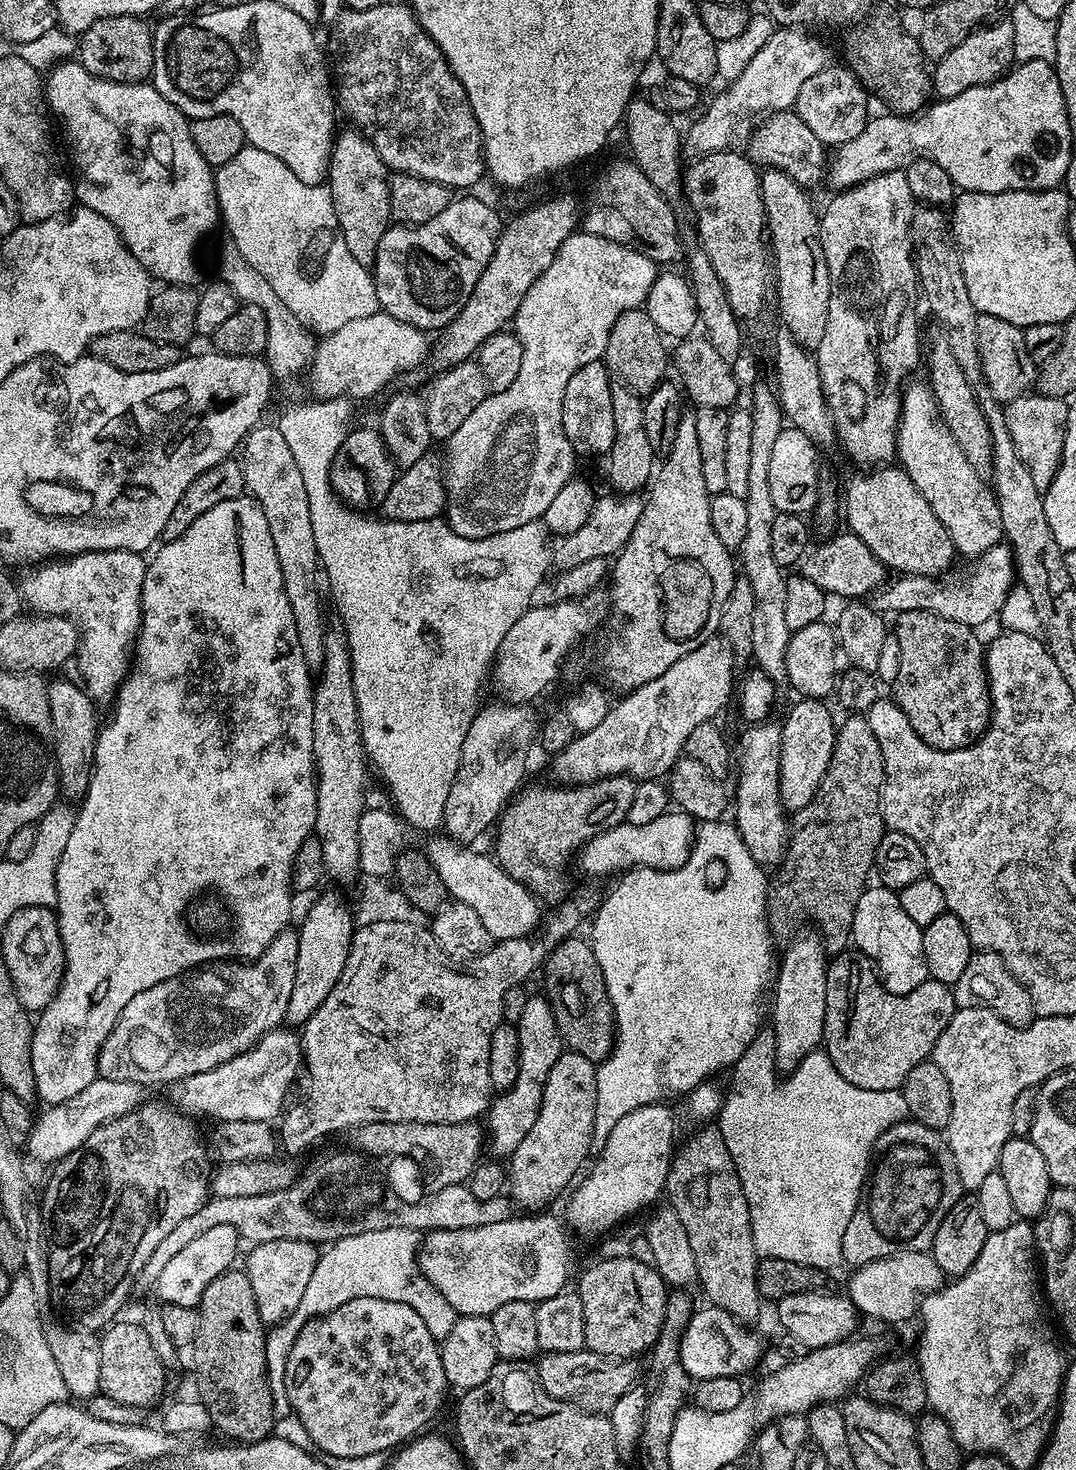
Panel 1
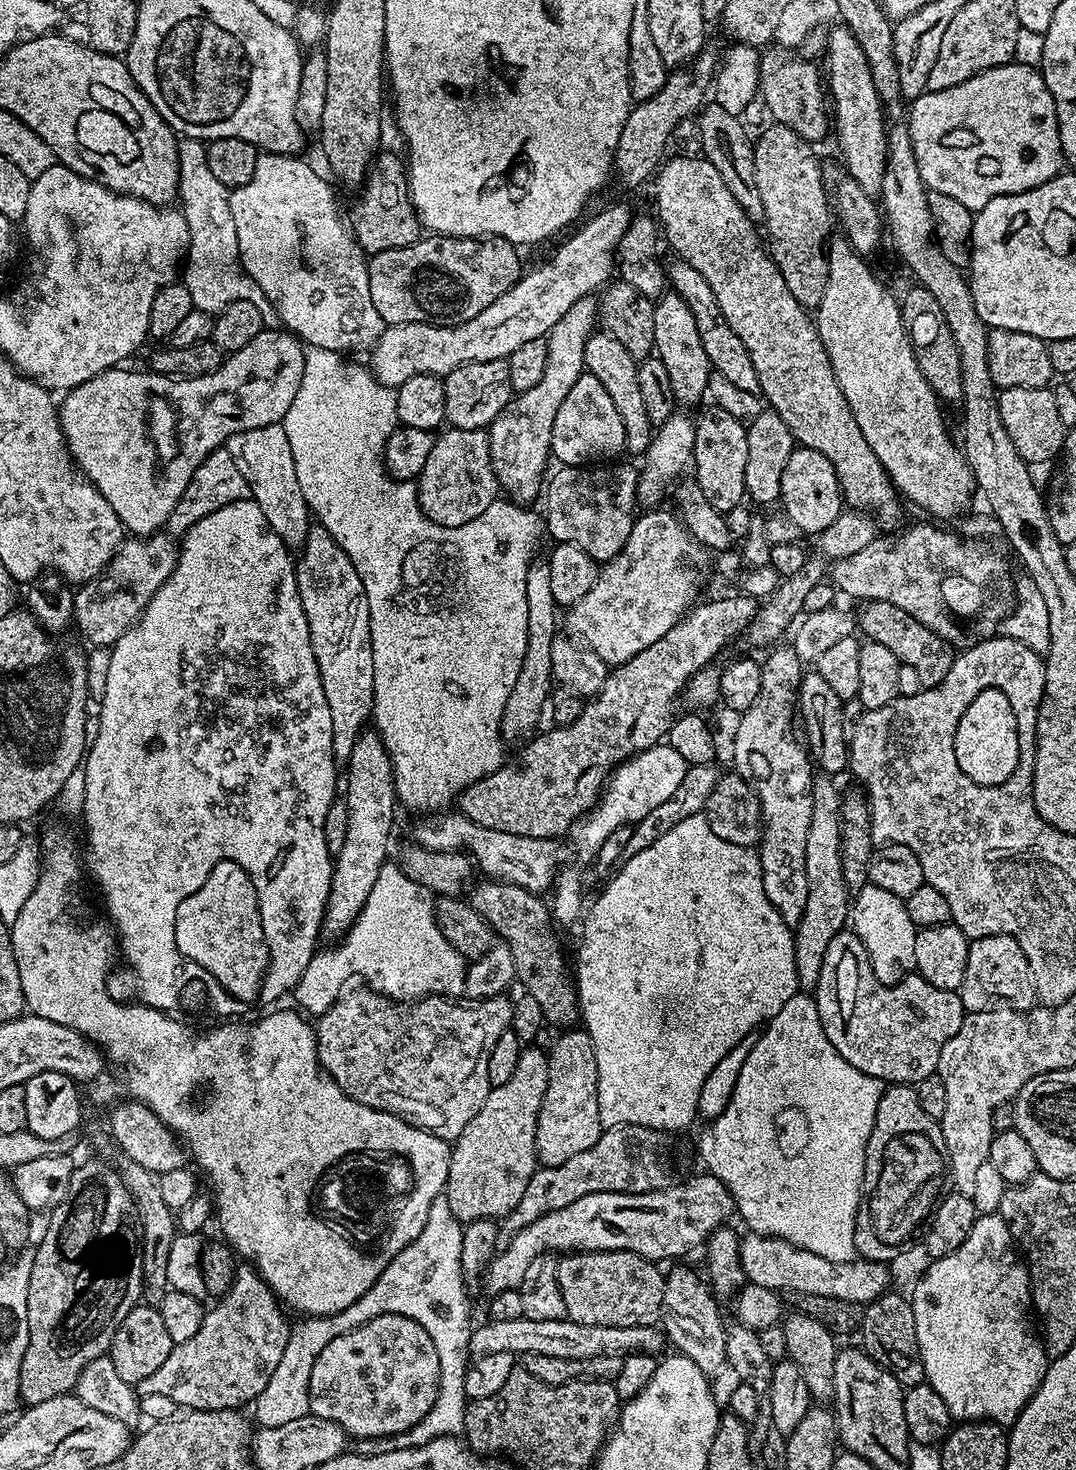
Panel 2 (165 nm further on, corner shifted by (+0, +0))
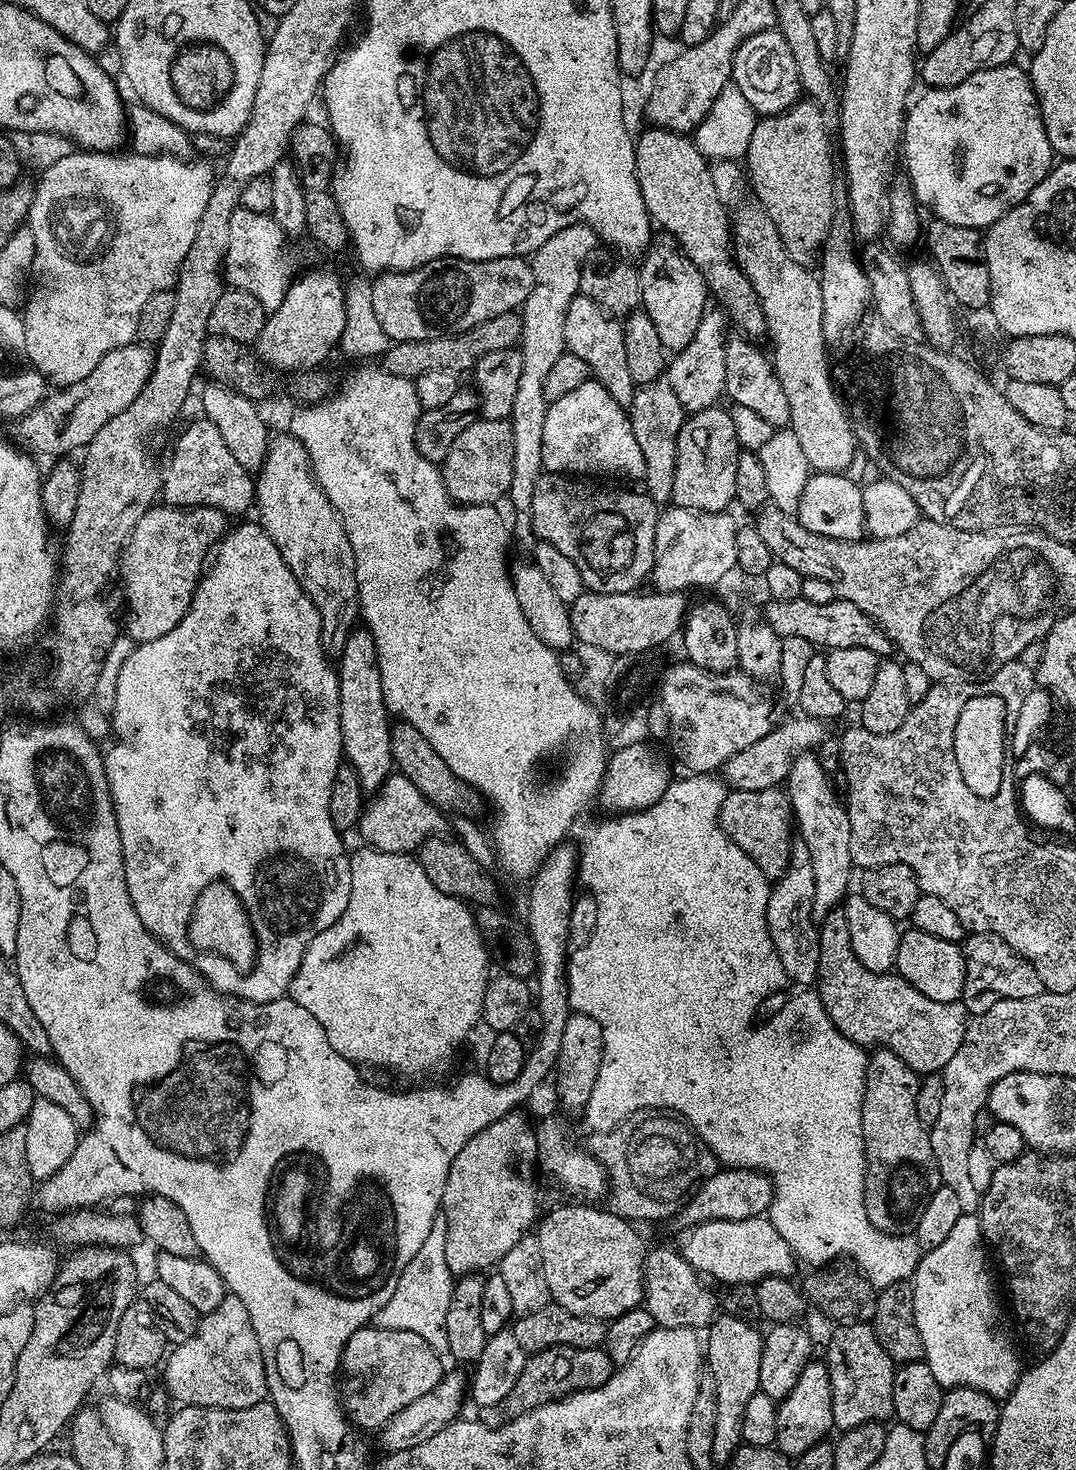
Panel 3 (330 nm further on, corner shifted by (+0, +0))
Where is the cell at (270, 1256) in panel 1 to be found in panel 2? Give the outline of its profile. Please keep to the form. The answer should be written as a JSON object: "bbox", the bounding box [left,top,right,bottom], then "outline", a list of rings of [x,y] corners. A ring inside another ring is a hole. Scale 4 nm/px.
{"bbox":[134,1262,290,1412],"outline":[[[244,1262],[236,1269],[236,1281],[231,1290],[213,1304],[216,1305],[205,1311],[202,1326],[198,1326],[198,1334],[194,1334],[190,1342],[175,1345],[170,1358],[166,1358],[166,1362],[162,1362],[154,1374],[134,1385],[137,1397],[163,1394],[166,1398],[174,1398],[181,1409],[205,1412],[223,1408],[243,1409],[243,1404],[251,1405],[256,1396],[266,1390],[266,1382],[270,1382],[270,1374],[274,1374],[278,1361],[282,1359],[282,1350],[286,1350],[290,1331],[290,1323],[284,1317],[285,1309],[281,1301],[260,1273],[251,1264]]]}

